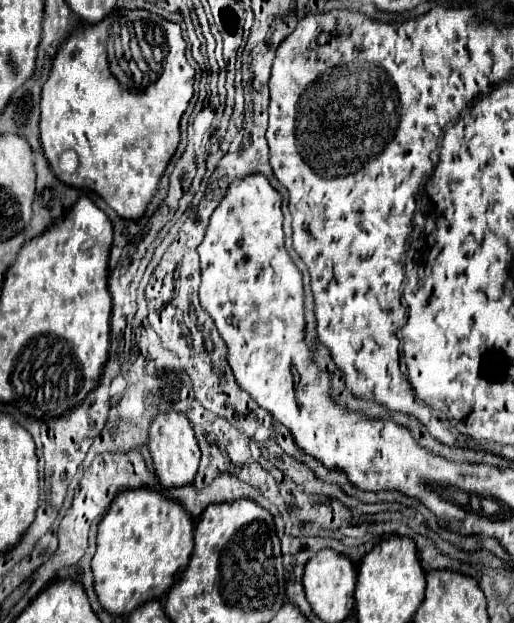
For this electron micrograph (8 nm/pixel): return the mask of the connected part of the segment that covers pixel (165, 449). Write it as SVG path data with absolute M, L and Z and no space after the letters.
M170 412L160 416L150 426L150 442L148 442L154 470L164 488L178 488L194 482L194 476L198 472L200 462L200 448L194 438L194 430L190 426L190 420L180 412Z

